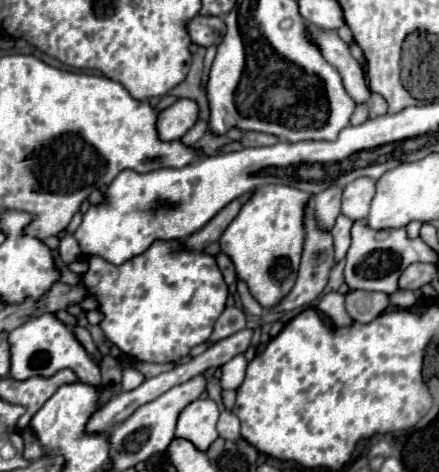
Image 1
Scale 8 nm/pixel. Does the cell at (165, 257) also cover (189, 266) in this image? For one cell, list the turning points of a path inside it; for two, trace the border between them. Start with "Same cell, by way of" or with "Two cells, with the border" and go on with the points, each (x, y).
Same cell, by way of (175, 268)

